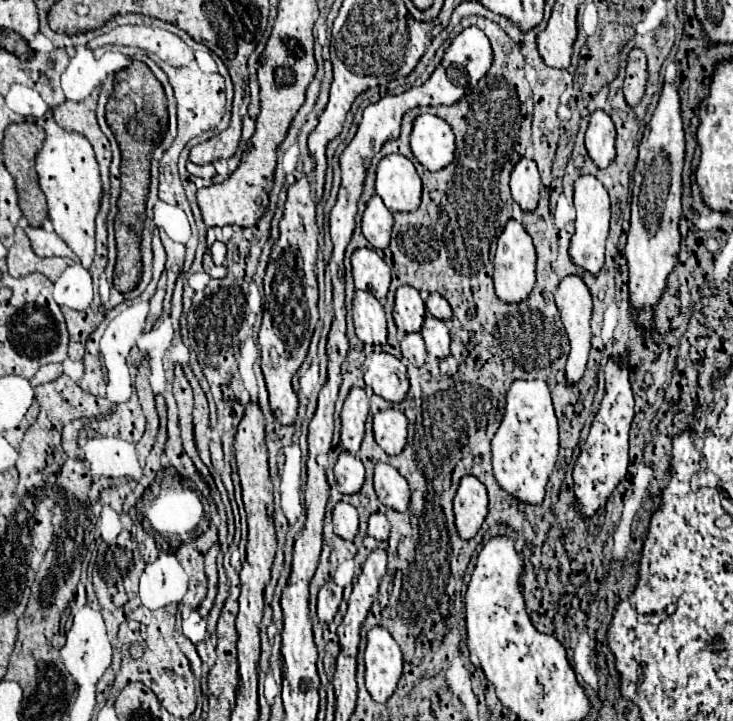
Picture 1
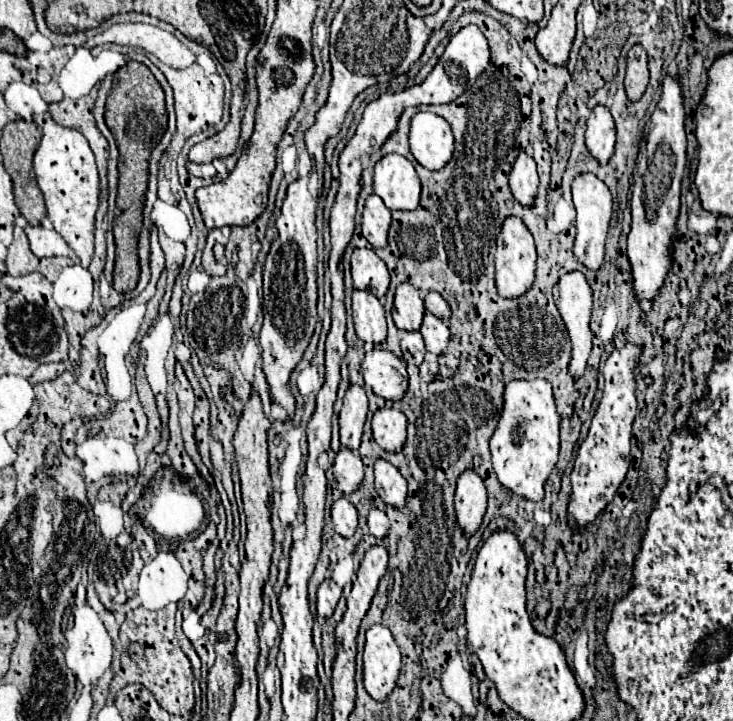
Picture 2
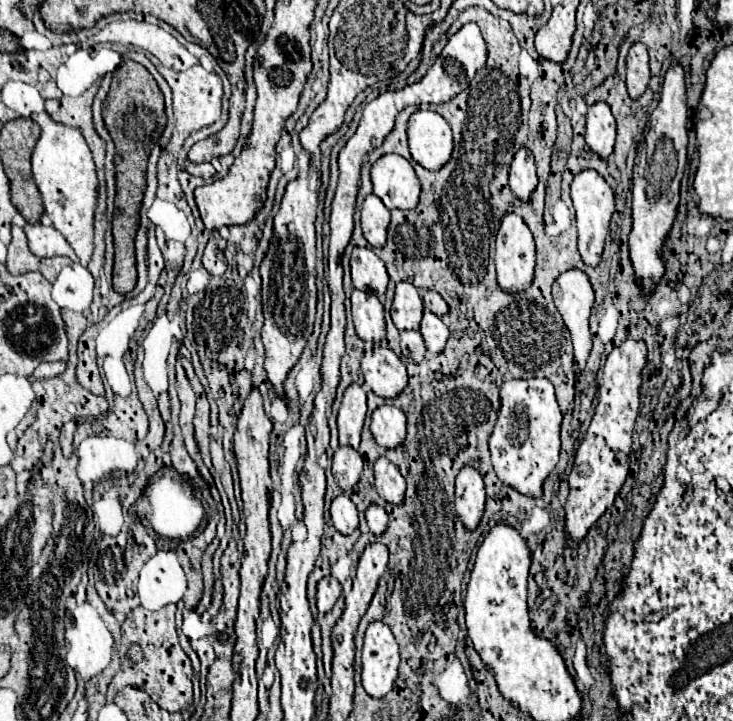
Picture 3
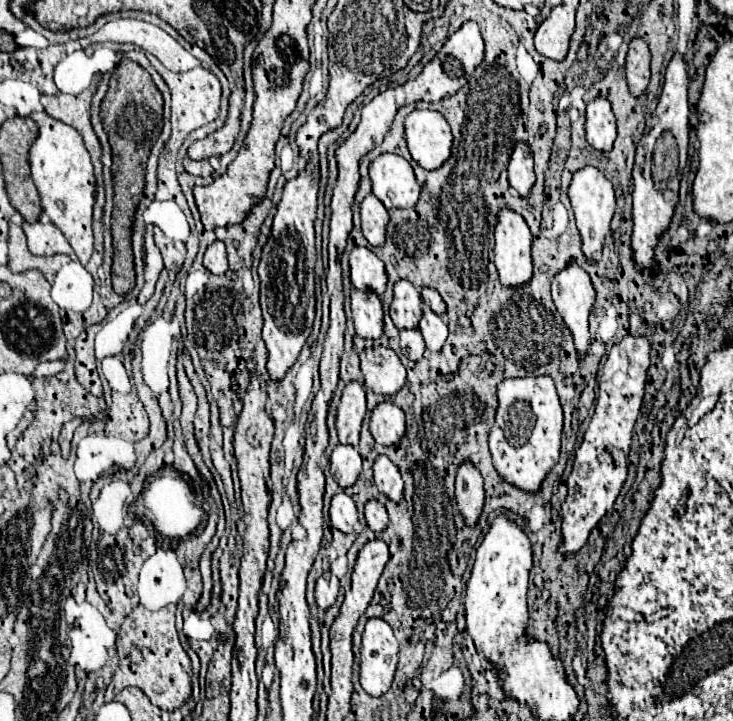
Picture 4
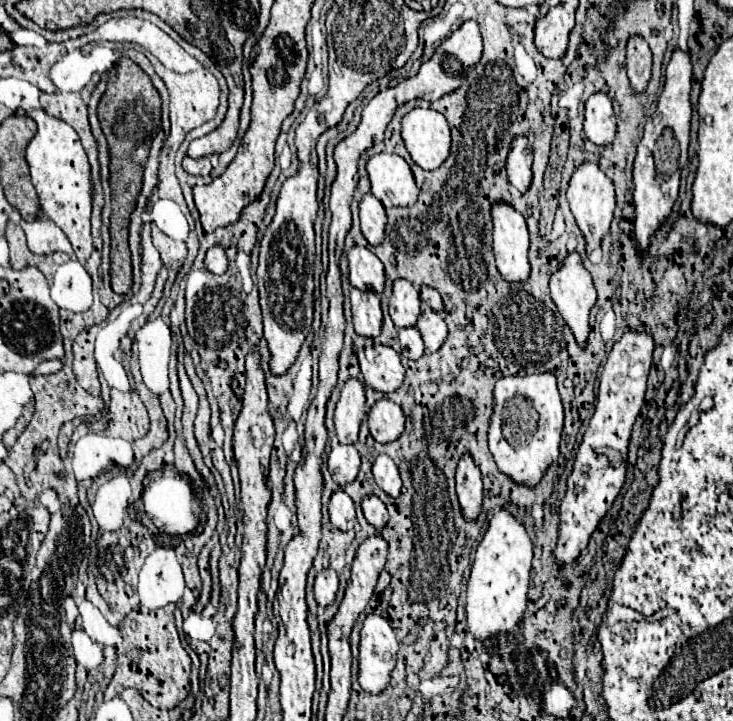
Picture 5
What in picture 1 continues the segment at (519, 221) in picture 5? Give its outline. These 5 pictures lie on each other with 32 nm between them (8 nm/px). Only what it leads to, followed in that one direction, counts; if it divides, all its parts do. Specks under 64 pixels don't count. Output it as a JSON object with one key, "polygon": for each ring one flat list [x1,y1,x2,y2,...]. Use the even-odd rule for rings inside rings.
{"polygon":[[510,220,498,238,498,248,494,256,494,292,496,296,504,302,516,302,516,304,520,300,526,300,534,288,534,280,536,280,534,274,536,274,536,252,534,252,532,238,516,220]]}

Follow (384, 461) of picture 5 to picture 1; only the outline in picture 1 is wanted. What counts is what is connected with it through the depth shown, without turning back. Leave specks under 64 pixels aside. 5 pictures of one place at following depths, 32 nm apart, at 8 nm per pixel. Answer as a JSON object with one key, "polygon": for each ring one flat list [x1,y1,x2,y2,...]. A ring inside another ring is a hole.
{"polygon":[[384,462,376,464,376,468,374,468,374,490,378,494,378,500,392,510,404,512,410,504,408,482,390,464,384,464]]}

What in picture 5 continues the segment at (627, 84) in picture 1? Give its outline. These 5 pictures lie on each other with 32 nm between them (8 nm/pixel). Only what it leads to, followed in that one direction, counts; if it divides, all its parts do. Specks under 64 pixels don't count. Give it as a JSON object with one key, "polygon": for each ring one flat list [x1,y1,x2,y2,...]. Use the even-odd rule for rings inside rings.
{"polygon":[[632,36,628,40,628,52,626,52,626,70,628,80,634,92,644,92,650,80,652,70,652,52,642,36]]}

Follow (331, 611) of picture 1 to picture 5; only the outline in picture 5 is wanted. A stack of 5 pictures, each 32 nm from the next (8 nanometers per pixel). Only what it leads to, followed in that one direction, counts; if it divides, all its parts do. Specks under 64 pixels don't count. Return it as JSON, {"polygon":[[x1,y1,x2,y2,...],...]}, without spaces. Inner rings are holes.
{"polygon":[[332,568,322,570,322,572,316,576,316,582,314,582,316,602,318,602,320,606,328,606,328,604,334,602,336,592,338,592,338,574,336,574]]}

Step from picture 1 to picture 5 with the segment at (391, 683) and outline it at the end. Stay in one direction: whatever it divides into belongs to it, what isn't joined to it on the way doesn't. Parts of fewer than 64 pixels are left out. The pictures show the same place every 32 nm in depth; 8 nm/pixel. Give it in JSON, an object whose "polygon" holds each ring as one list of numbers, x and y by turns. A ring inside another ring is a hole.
{"polygon":[[370,614,360,632,360,674,362,690,380,694,390,684,390,674,396,666,398,640,388,620]]}

